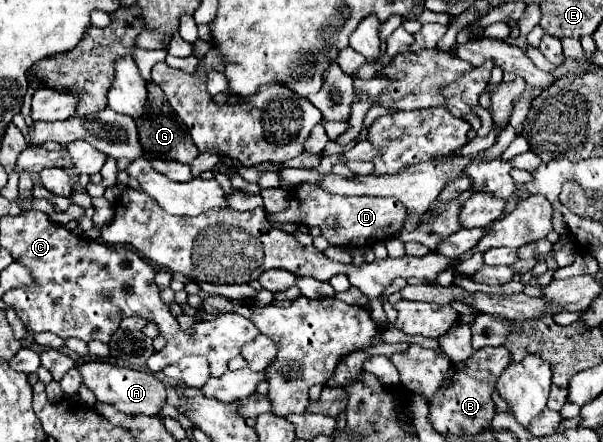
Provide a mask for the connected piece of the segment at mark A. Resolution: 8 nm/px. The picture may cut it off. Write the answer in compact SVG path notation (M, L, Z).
M87 360L79 366L79 372L83 376L83 382L87 384L87 388L95 394L99 402L107 402L125 414L157 416L159 410L165 406L163 382L147 372L133 370L133 368L121 368L121 366L103 362L103 360Z

